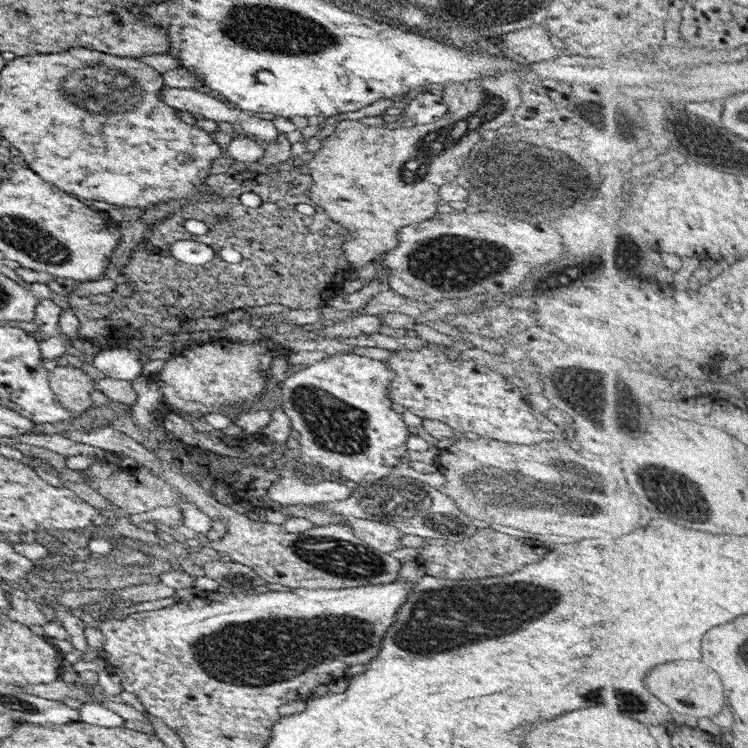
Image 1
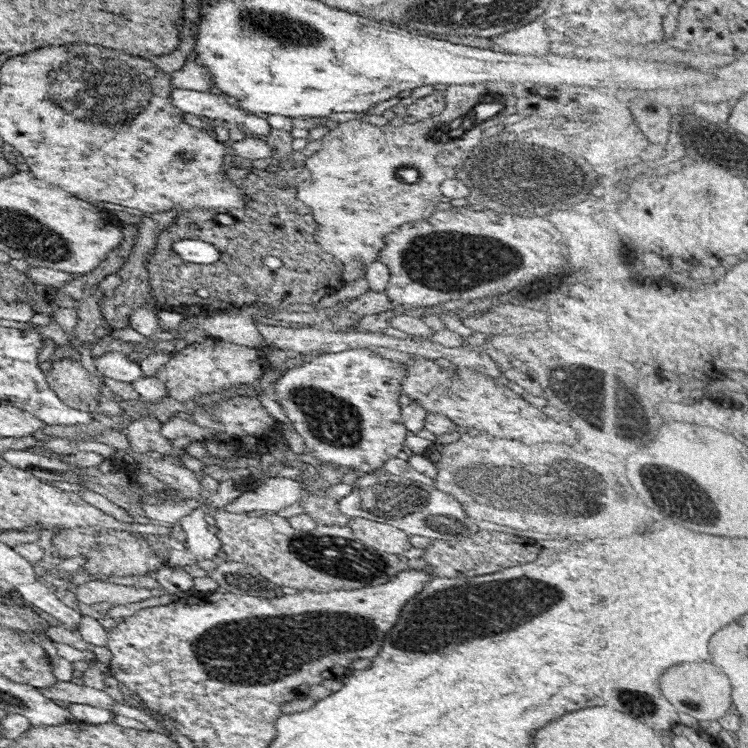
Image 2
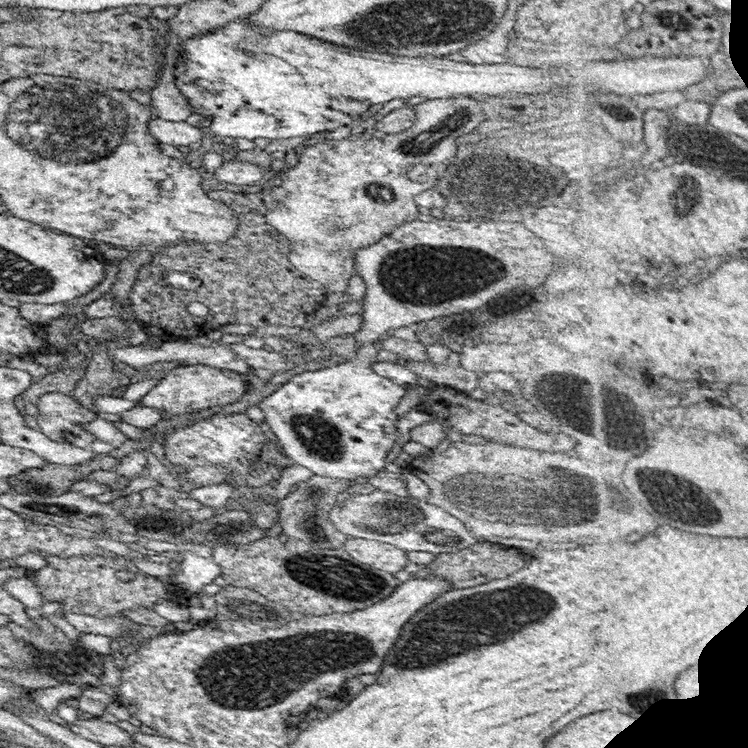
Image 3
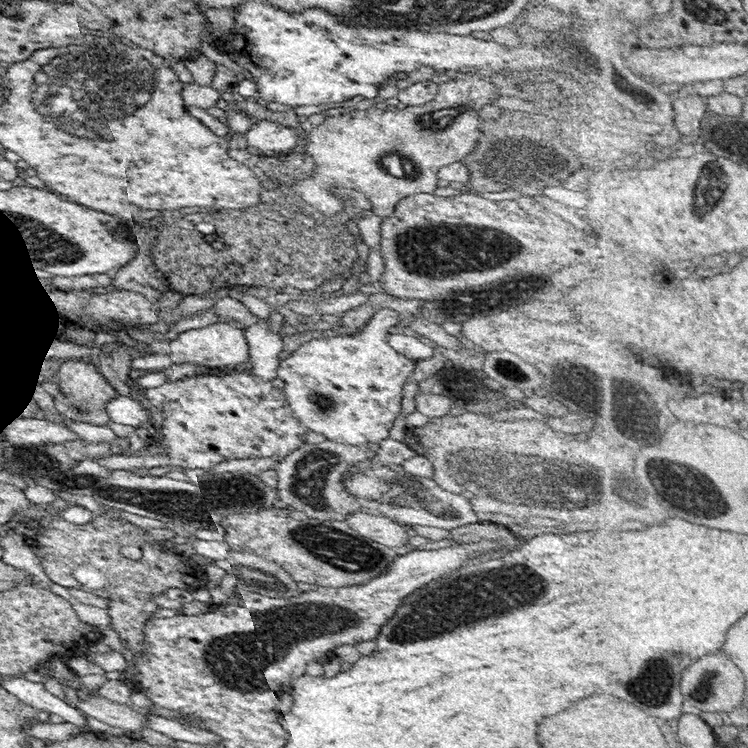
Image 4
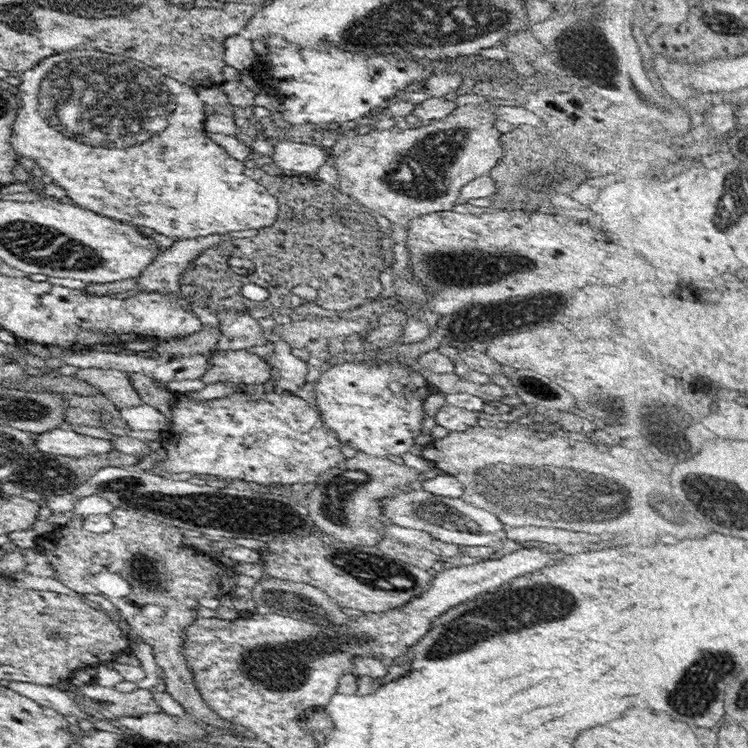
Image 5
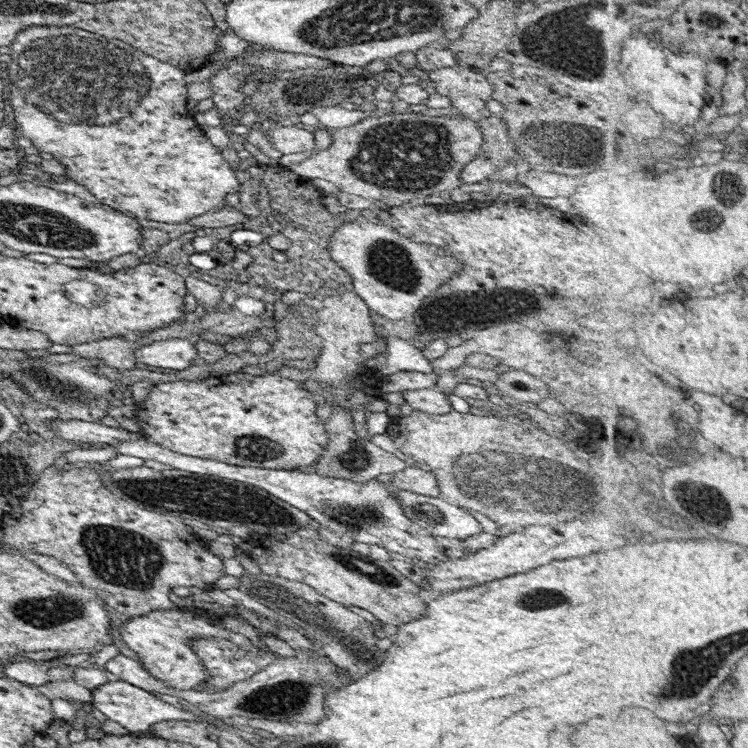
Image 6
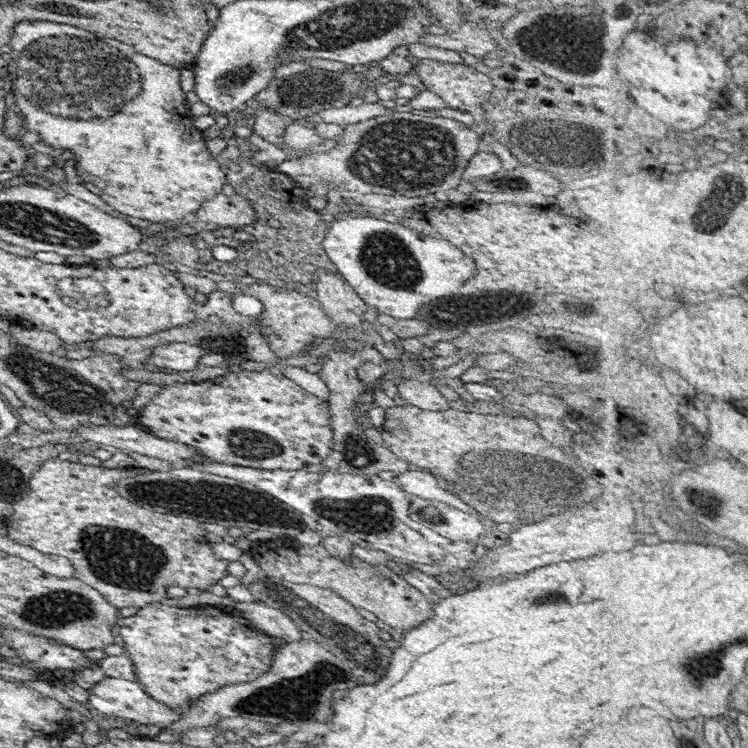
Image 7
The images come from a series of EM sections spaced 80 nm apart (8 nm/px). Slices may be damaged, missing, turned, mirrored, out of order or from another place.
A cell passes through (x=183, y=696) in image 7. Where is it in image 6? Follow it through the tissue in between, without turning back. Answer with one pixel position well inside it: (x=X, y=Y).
(x=161, y=640)

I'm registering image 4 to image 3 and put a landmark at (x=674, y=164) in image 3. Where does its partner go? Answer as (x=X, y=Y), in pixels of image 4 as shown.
(x=697, y=153)

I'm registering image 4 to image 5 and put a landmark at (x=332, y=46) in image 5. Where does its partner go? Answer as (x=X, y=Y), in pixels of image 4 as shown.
(x=316, y=24)

